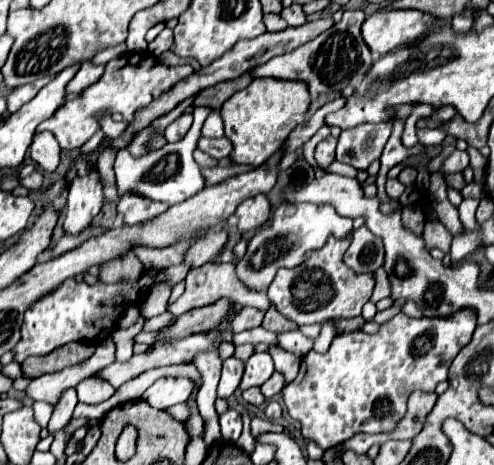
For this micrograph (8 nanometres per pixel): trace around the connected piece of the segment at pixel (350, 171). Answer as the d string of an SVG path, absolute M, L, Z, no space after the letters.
M335 160L329 167L325 168L324 170L329 173L337 173L348 177L357 176L357 170L354 167L337 160Z

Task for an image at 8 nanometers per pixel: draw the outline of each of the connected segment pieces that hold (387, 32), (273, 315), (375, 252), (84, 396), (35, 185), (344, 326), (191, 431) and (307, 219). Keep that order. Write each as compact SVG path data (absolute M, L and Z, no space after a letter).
M389 9L369 15L361 27L363 39L375 55L387 55L393 49L409 45L429 33L437 17L417 9Z
M271 305L267 311L265 311L265 319L263 319L263 327L277 333L277 331L289 331L289 329L297 329L297 325L293 321L287 321L277 309L275 305Z
M365 225L353 231L353 243L345 253L345 265L355 273L371 273L383 263L383 241L375 237Z
M91 375L87 381L81 381L75 389L77 389L79 401L89 403L89 405L103 403L105 399L109 399L115 393L115 389L111 385L107 385L107 381L99 381L99 377L95 377L95 375Z
M35 169L29 177L25 177L25 179L19 179L21 181L21 185L25 185L27 189L33 189L33 191L37 191L41 185L43 185L43 173L39 171L39 169Z
M359 315L355 319L335 319L335 325L337 325L337 331L339 333L349 333L349 331L357 331L361 329L365 323L365 319Z
M193 383L193 393L191 393L191 397L187 399L187 405L189 405L189 419L185 421L185 429L187 429L189 441L201 437L201 431L203 431L203 419L201 419L201 415L199 415L199 411L197 411L195 399L197 399L197 385Z
M311 203L281 205L275 209L271 225L257 231L251 237L245 257L235 267L237 279L247 289L265 291L273 281L277 269L299 265L305 259L305 253L323 247L329 235L345 237L351 229L353 229L353 219L337 215L337 211L331 205L311 205Z

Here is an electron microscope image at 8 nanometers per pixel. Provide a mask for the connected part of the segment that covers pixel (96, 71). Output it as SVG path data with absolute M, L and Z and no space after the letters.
M83 63L79 67L79 71L75 73L75 77L67 83L67 95L69 97L77 97L79 89L85 89L87 85L95 83L103 73L103 65L93 65L93 63Z

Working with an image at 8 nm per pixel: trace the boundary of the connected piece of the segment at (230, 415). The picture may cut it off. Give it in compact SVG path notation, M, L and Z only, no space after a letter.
M231 408L220 415L219 419L222 438L224 441L236 443L243 429L243 422L240 414Z

